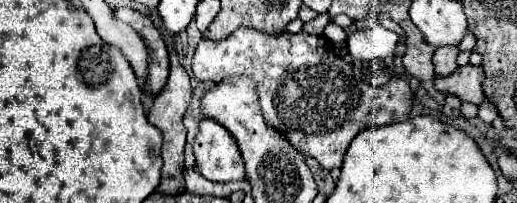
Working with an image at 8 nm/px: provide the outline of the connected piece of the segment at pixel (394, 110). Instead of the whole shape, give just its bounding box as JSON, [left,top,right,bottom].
[193,28,413,170]

